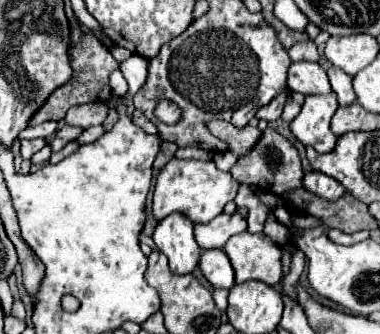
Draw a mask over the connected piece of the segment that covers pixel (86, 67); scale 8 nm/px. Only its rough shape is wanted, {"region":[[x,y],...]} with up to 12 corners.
{"region":[[92,35],[70,47],[72,79],[30,125],[60,121],[80,103],[110,97],[112,53]]}

